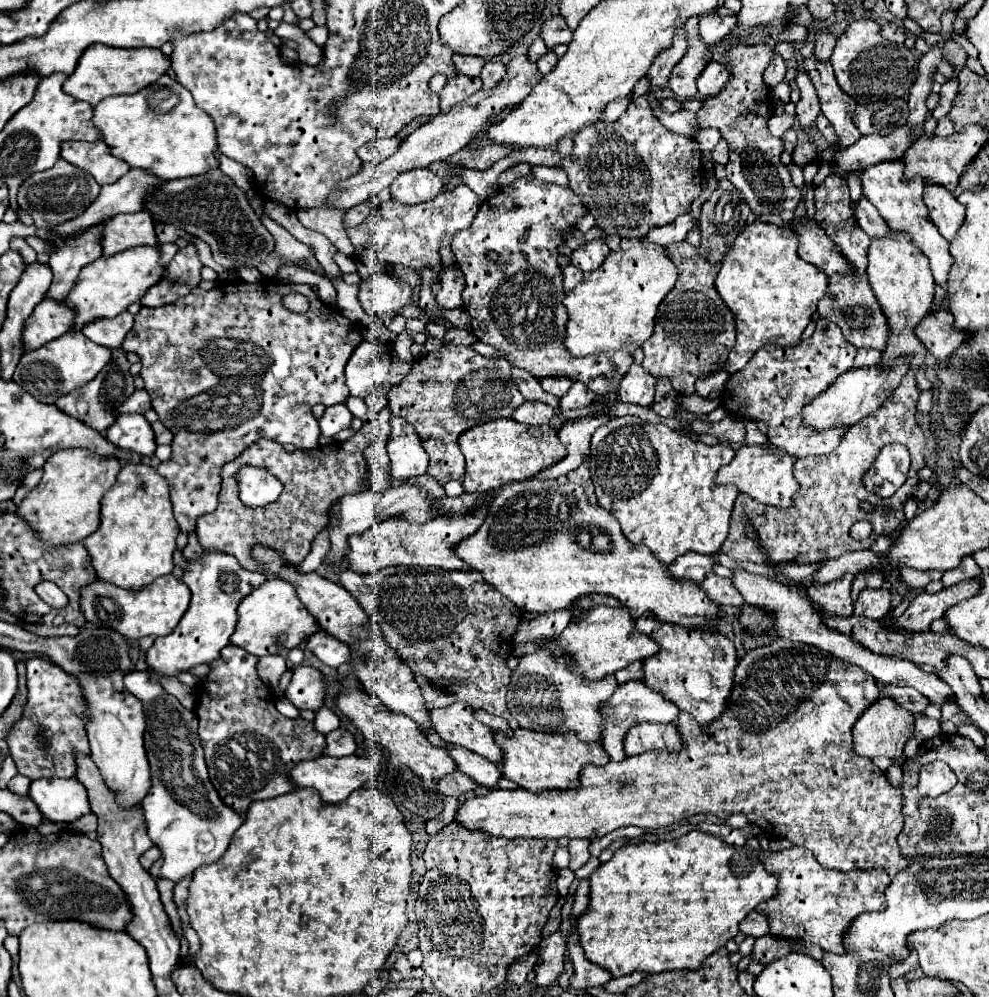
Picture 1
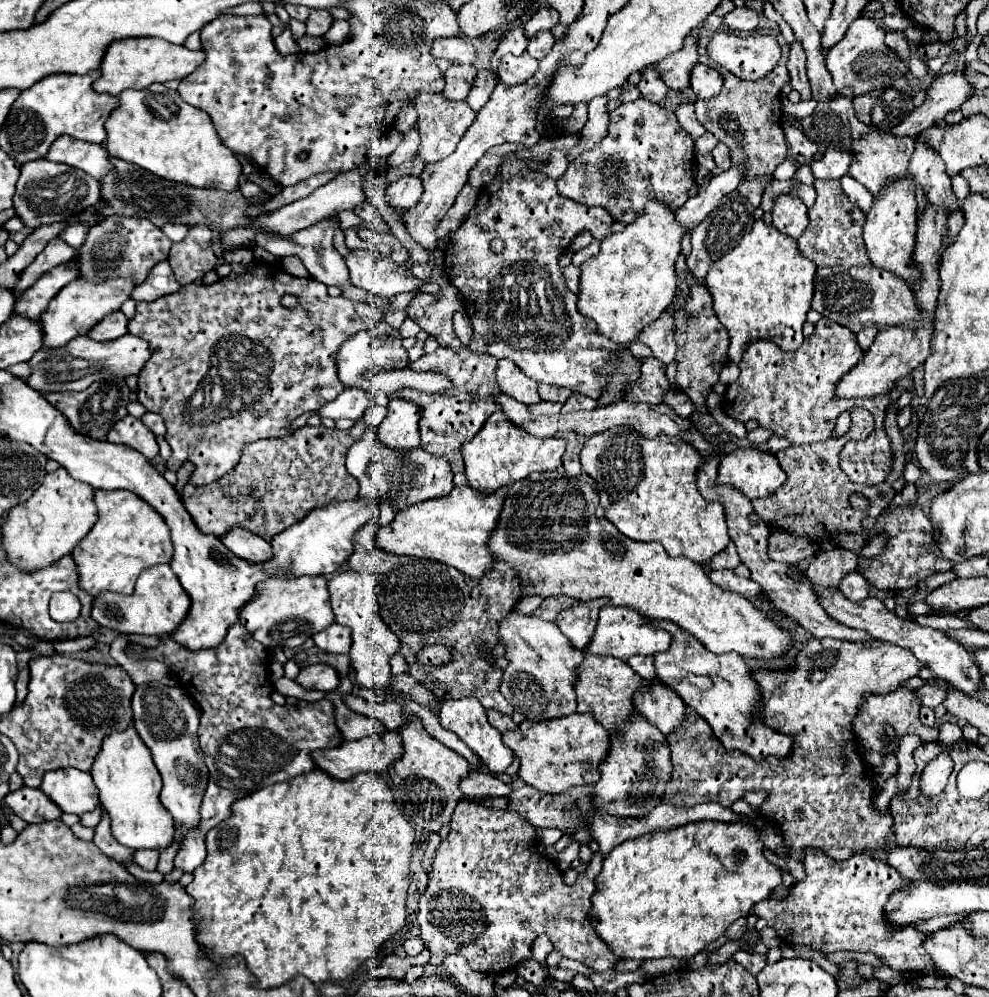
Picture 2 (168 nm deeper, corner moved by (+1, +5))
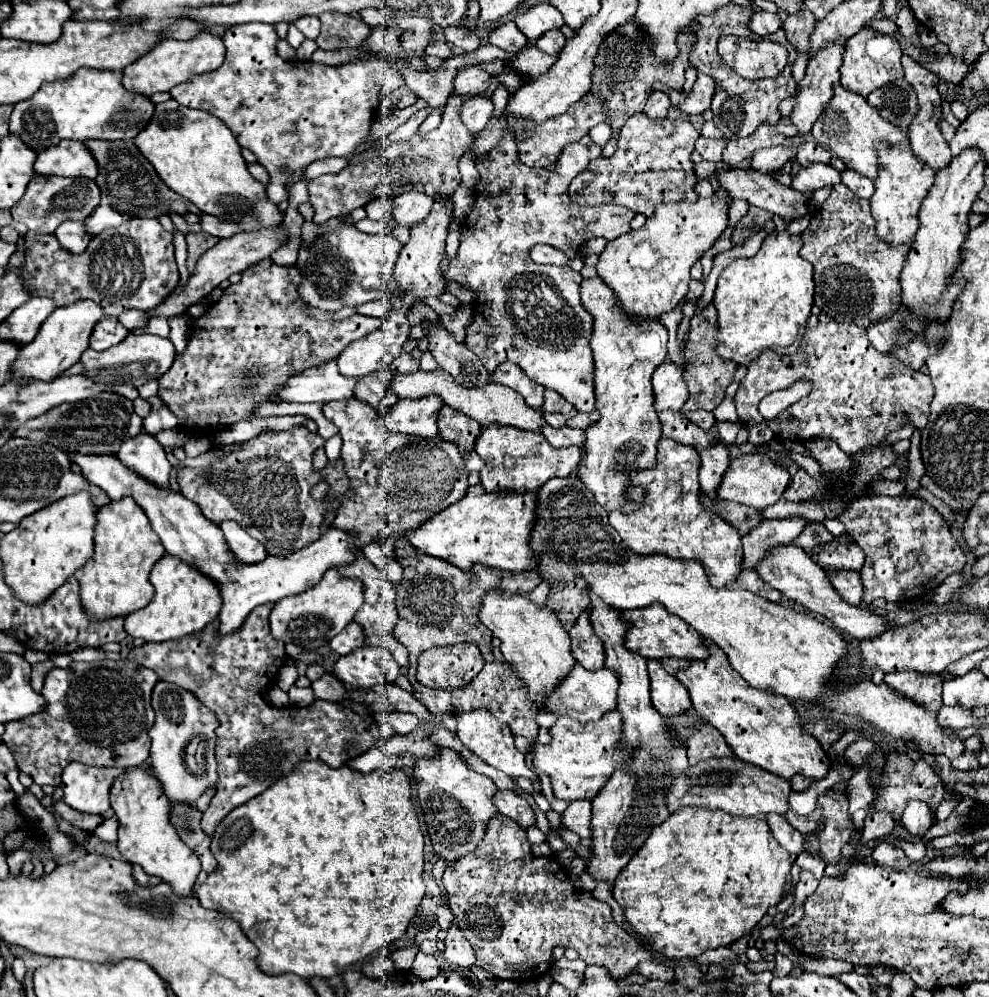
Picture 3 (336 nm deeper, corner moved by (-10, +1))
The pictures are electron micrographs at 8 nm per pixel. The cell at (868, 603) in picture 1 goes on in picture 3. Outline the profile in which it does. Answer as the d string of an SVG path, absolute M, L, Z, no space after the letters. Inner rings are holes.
M825 569L829 575L829 581L837 593L841 593L843 601L849 601L849 605L861 605L861 595L863 595L863 585L861 577L857 571L849 569Z

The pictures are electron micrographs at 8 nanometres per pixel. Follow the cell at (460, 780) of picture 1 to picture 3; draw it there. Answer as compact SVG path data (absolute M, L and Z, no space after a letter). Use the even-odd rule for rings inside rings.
M499 791L493 797L493 803L497 805L499 813L517 821L523 829L529 829L529 827L537 825L537 817L535 817L535 811L531 809L531 805L523 797L515 795L513 791Z

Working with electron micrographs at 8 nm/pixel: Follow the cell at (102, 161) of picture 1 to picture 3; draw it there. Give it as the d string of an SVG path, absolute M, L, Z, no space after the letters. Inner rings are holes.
M63 139L59 145L47 147L37 155L33 165L37 175L57 177L97 177L97 163L81 141Z

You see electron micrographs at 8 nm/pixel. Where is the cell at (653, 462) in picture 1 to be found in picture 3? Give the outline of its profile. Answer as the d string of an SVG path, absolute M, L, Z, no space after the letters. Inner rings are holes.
M663 437L659 441L655 467L631 473L633 485L643 485L647 489L645 503L641 503L641 509L631 513L627 513L627 509L613 511L609 523L633 553L695 559L705 567L709 583L721 589L727 587L743 569L741 535L725 519L699 505L699 463L699 453L693 447Z

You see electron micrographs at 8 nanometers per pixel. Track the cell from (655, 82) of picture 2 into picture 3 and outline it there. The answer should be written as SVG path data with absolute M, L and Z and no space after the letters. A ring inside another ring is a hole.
M653 91L647 99L647 105L643 109L643 113L647 117L653 117L653 119L663 119L667 117L667 111L671 107L671 101L669 101L669 95L663 93L663 91Z

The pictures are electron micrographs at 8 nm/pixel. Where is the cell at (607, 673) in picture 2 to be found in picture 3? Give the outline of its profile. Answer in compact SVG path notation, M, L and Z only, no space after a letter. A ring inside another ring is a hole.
M575 665L575 669L571 669L571 673L567 673L567 677L557 683L557 689L553 689L553 705L549 705L549 701L543 701L539 707L543 711L569 715L585 725L589 721L601 719L603 713L613 711L617 707L617 687L619 687L619 679L607 667L599 671L587 671L581 669L581 665Z

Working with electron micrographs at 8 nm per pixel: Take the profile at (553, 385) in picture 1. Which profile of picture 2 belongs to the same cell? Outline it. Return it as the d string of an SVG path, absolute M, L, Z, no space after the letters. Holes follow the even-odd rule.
M540 383L538 393L540 393L540 397L544 401L560 401L560 403L564 403L568 399L568 395L570 395L570 389L558 389L554 385L542 385Z

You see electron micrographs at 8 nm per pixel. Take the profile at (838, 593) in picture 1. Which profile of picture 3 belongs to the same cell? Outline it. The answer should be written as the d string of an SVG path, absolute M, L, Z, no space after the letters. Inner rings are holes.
M825 543L817 553L817 563L833 569L853 569L859 571L863 567L865 553L855 543Z

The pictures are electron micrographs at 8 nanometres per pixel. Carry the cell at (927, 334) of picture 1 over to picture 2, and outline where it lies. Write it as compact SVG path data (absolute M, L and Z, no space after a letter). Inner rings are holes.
M816 179L814 187L818 197L808 211L810 227L798 239L800 253L818 267L812 309L826 319L848 327L852 333L866 327L886 329L890 325L914 325L914 321L918 321L918 301L912 289L908 289L900 277L894 277L894 273L874 269L866 257L862 241L866 215L848 201L838 179Z

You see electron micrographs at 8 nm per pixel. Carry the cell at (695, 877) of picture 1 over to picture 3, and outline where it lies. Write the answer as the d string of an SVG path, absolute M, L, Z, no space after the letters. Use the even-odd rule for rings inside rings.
M685 807L653 829L645 845L615 879L613 897L631 927L649 939L653 951L669 959L699 957L709 949L735 943L765 917L769 907L781 903L791 887L791 865L791 853L775 841L765 815L733 817L717 809Z

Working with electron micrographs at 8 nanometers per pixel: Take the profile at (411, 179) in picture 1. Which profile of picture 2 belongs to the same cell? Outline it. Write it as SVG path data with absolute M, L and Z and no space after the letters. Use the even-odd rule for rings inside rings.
M404 175L400 177L396 183L388 185L386 189L386 201L392 207L402 207L402 209L410 209L414 207L420 197L422 197L422 179L416 175Z

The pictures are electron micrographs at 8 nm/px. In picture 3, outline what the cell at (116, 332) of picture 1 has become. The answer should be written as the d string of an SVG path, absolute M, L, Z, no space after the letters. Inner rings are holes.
M103 317L97 323L97 329L93 329L93 337L89 339L89 347L93 351L105 351L117 343L121 343L129 331L113 317Z

